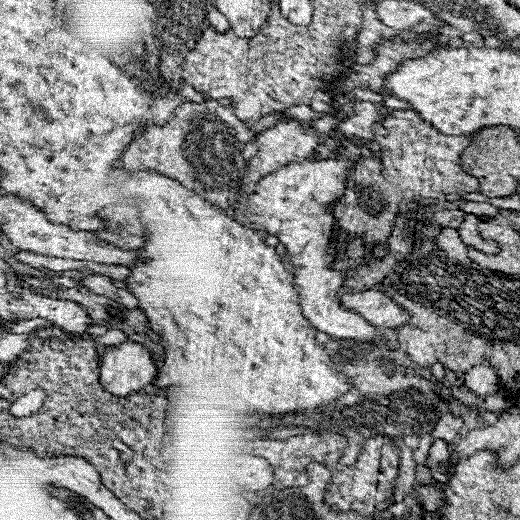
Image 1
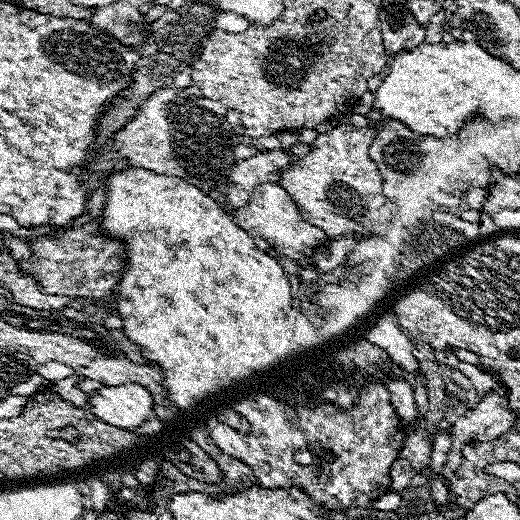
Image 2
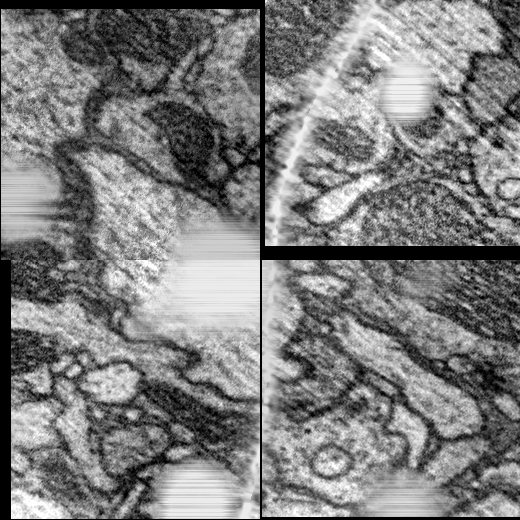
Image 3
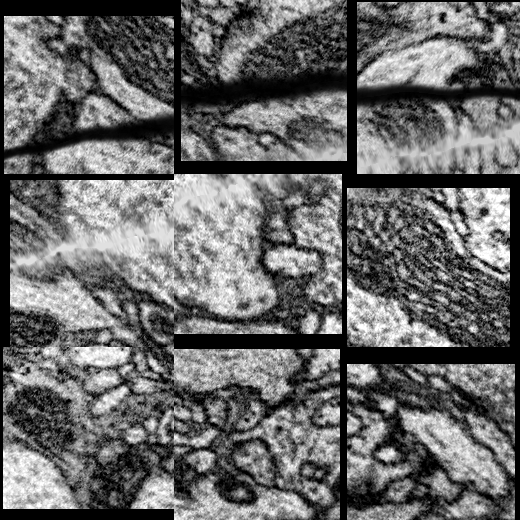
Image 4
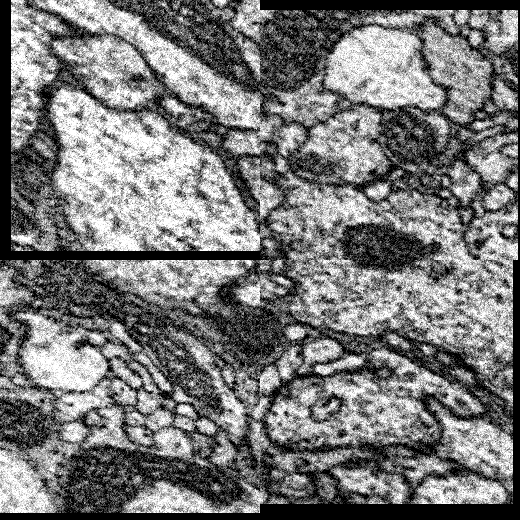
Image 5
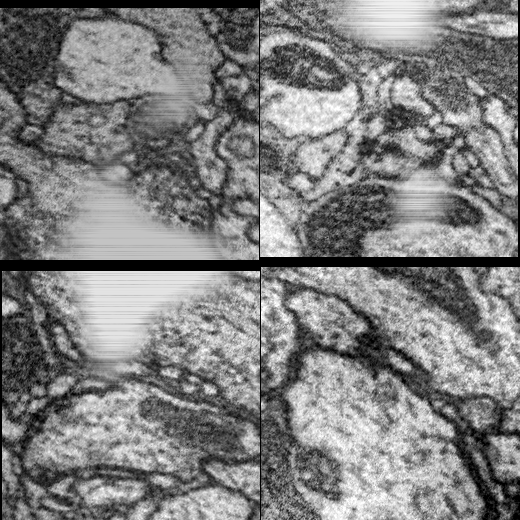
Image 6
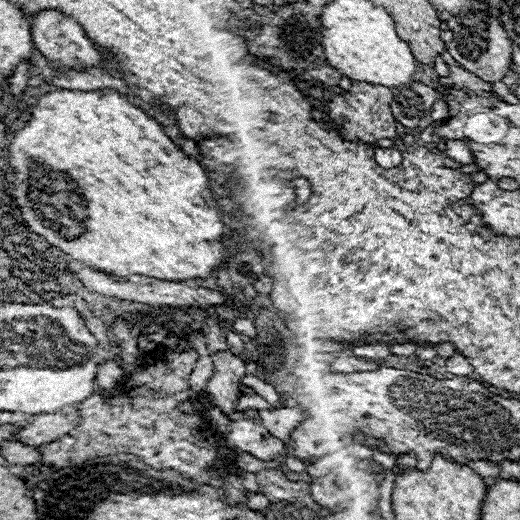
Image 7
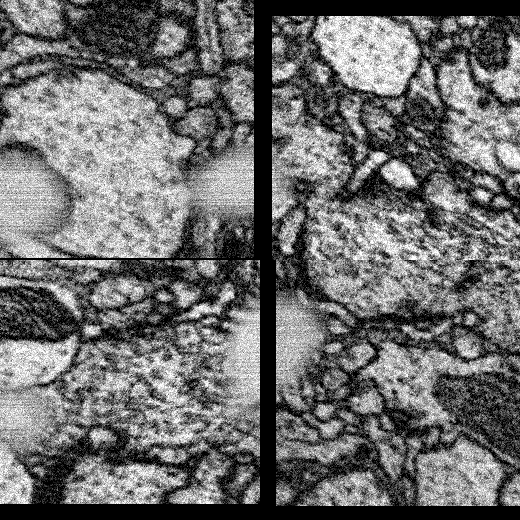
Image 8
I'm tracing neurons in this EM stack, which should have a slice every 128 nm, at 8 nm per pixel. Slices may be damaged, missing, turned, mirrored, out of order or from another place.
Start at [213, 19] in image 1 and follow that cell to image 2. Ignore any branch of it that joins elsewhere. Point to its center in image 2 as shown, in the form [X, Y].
[229, 22]

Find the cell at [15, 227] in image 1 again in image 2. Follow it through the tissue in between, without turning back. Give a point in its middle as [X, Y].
[17, 248]

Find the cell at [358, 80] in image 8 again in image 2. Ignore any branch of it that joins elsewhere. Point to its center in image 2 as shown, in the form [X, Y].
[438, 89]

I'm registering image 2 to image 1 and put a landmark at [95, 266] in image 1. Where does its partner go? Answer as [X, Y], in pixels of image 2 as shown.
[90, 299]

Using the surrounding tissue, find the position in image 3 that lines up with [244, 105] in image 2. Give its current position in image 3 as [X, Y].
[238, 111]

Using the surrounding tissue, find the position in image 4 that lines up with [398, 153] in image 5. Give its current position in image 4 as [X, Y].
[400, 138]

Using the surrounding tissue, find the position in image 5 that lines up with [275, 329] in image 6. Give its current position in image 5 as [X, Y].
[23, 54]

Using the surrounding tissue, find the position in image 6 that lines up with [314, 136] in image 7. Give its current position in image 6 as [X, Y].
[34, 145]

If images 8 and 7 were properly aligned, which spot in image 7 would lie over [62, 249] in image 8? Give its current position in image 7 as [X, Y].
[78, 250]

